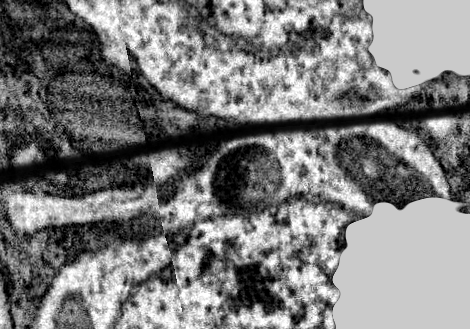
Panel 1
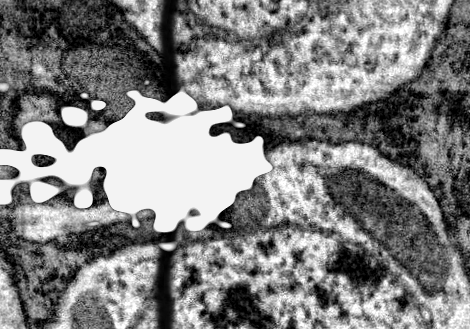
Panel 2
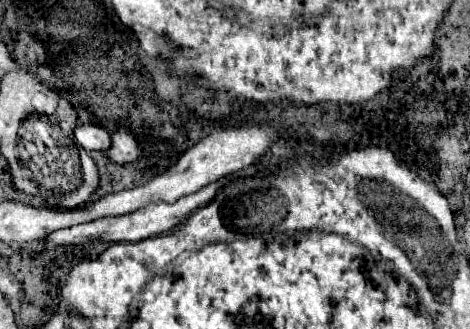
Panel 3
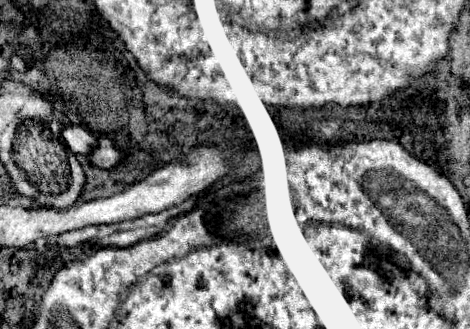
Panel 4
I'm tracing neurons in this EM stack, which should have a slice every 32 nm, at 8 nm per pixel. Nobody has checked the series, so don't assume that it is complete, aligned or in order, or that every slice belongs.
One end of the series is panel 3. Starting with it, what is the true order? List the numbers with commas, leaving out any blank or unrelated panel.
3, 4, 2, 1

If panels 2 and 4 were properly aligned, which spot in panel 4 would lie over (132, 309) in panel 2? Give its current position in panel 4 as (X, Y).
(100, 313)

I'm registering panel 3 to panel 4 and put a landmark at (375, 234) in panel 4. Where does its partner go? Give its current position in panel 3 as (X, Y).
(363, 240)

